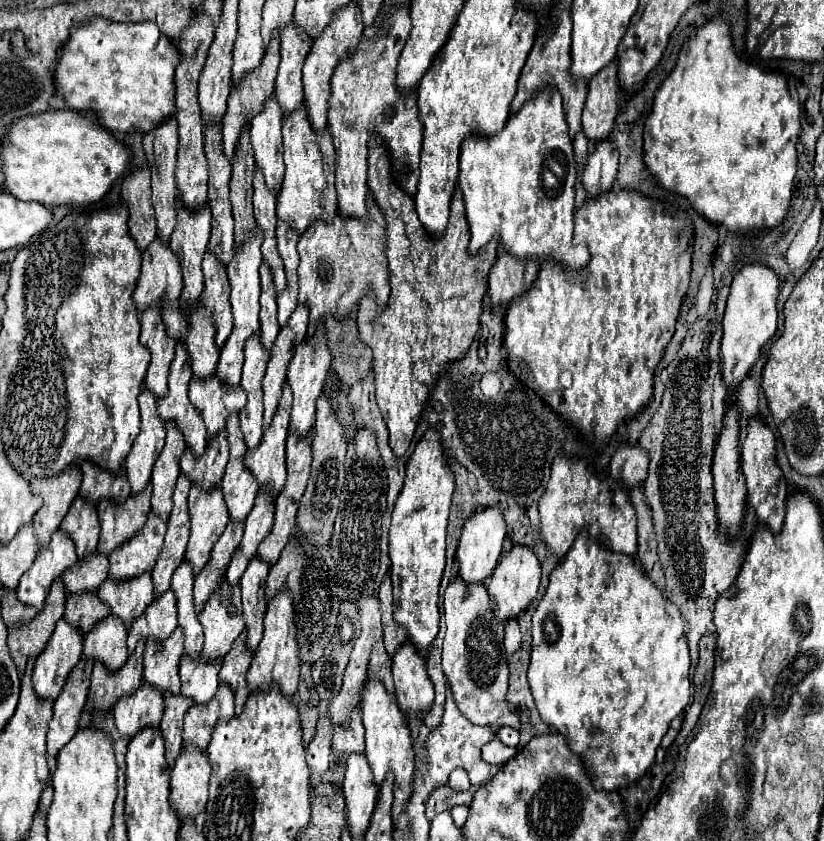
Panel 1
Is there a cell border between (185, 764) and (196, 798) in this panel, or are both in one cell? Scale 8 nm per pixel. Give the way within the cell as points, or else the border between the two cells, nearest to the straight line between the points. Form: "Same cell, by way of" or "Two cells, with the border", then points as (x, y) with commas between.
Same cell, by way of (182, 780)

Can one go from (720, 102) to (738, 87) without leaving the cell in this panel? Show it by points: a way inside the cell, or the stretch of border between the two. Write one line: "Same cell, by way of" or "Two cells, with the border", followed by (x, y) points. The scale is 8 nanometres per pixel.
Same cell, by way of (734, 101)

